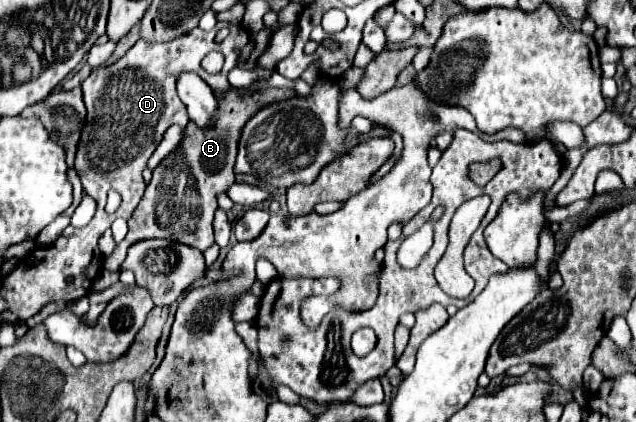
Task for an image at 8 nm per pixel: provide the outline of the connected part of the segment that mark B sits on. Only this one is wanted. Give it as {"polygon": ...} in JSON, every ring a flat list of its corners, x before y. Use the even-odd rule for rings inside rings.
{"polygon":[[232,88,226,94,222,92,218,100,216,120,200,128,196,122,188,122,184,130,182,142,164,158,152,172,152,180,146,186,144,198,140,200,138,208,134,210,132,218,128,220,128,234,116,246,114,254,104,260,104,268,118,272,118,266,126,258,126,250,140,240,146,238,166,238,174,242,182,242,204,252,214,244,212,220,218,208,218,194,228,192,228,188,236,182,234,164,238,154,238,142,242,136,244,124,252,118,252,114,260,112,264,106,274,102,290,100,298,96,294,88,256,88,246,92,244,88]]}

